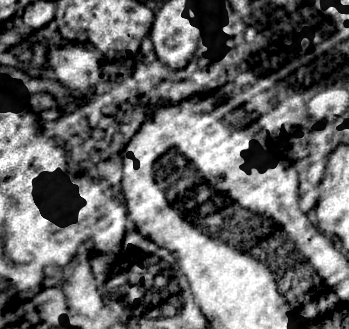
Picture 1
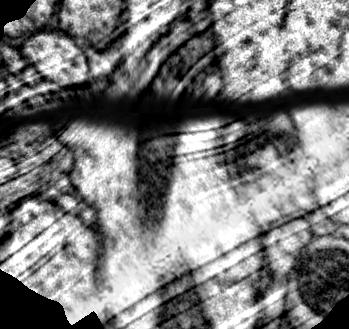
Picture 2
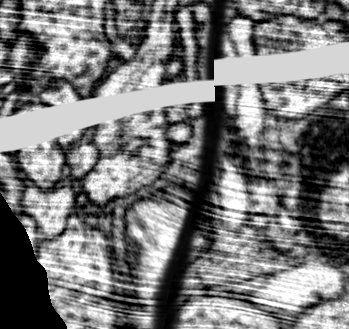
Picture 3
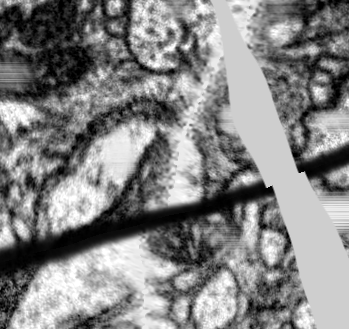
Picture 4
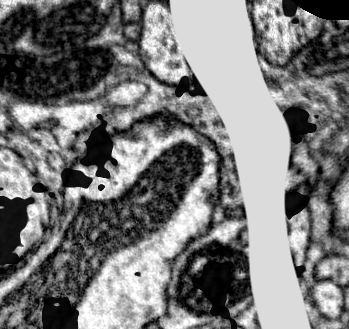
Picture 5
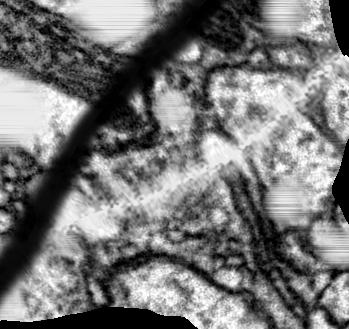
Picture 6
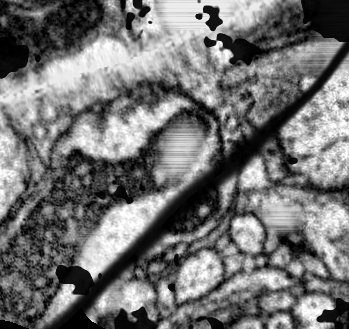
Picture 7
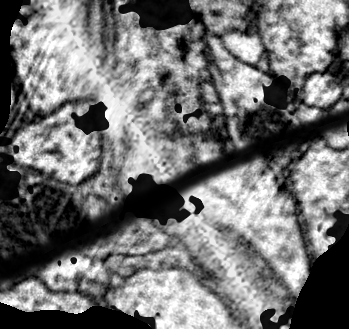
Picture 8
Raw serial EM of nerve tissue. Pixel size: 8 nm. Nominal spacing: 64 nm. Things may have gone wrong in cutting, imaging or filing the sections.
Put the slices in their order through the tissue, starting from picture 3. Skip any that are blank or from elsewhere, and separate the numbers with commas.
3, 8, 6, 7, 5, 4, 1, 2

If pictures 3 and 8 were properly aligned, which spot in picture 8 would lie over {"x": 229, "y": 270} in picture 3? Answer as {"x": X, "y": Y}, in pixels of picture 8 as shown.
{"x": 143, "y": 245}

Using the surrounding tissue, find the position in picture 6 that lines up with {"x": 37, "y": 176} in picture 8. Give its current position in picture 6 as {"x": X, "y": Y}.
{"x": 254, "y": 60}

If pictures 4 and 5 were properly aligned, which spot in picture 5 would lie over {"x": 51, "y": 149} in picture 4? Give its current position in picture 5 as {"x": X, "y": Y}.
{"x": 66, "y": 140}

